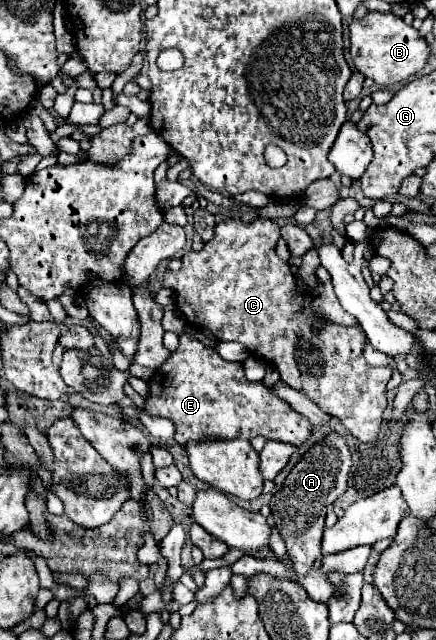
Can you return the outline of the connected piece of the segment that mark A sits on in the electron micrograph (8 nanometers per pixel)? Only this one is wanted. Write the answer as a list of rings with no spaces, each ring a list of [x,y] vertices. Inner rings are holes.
[[[328,428],[324,438],[300,458],[300,462],[286,476],[282,488],[270,498],[272,520],[286,542],[286,552],[292,558],[294,570],[298,574],[308,574],[312,570],[316,572],[320,568],[324,518],[330,504],[334,504],[334,500],[338,500],[346,492],[350,468],[352,454],[346,446],[346,440],[336,430]]]

